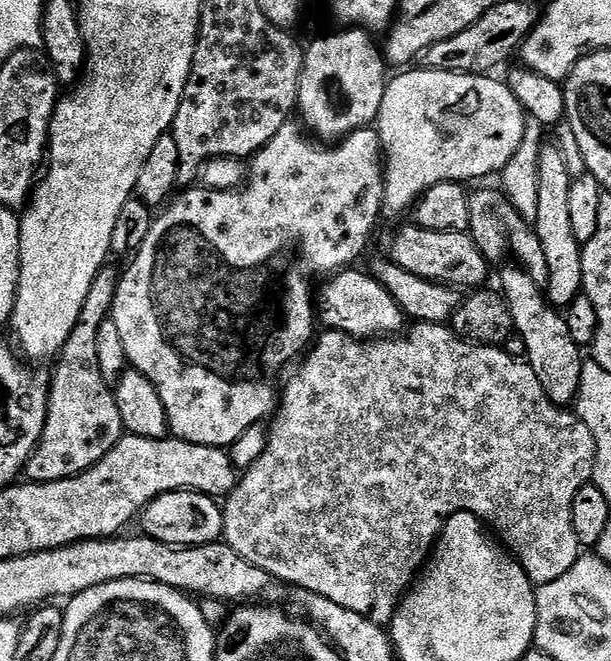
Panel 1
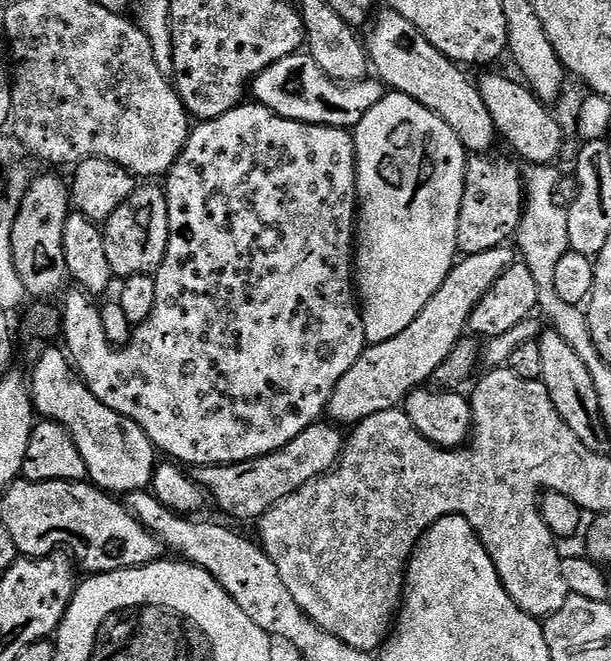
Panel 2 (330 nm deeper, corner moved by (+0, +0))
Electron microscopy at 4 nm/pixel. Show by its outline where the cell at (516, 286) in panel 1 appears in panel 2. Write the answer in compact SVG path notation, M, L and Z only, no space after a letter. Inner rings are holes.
M389 8L375 17L366 48L377 77L393 91L414 98L436 116L442 117L456 132L461 144L472 154L484 154L498 138L493 118L482 101L479 87L458 68L455 61L442 54L421 32L398 12Z

